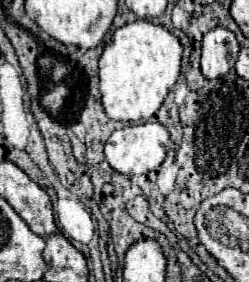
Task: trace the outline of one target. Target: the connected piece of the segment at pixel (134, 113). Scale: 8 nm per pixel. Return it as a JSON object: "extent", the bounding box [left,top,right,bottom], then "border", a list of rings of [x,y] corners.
{"extent":[99,18,183,122],"border":[[[137,18],[115,30],[99,58],[99,90],[105,114],[119,122],[141,122],[151,118],[175,84],[181,68],[183,46],[167,28]]]}

